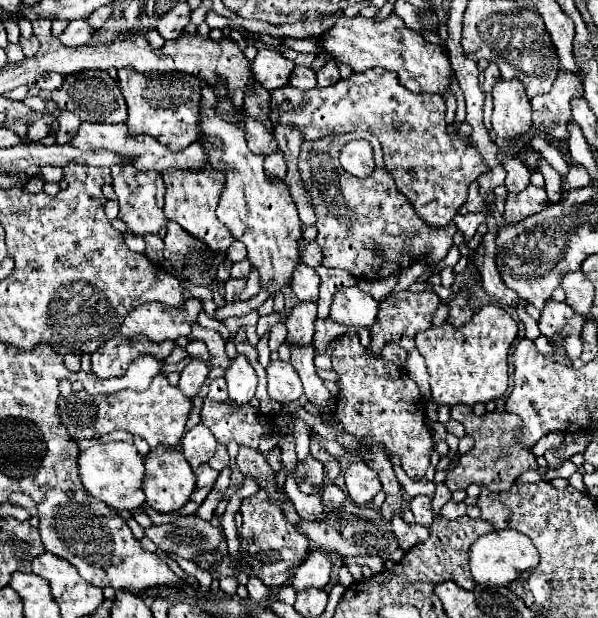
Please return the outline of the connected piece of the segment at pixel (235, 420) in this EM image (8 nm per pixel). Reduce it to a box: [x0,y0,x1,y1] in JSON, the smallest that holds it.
[201,399,265,448]

